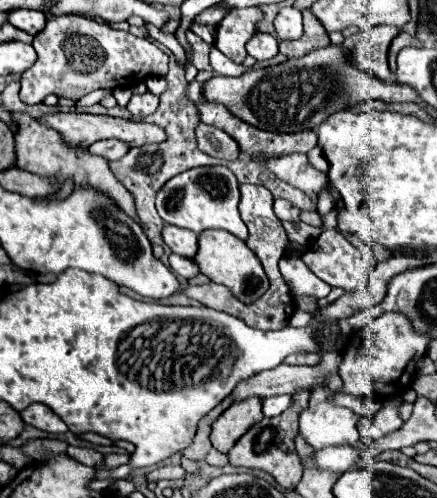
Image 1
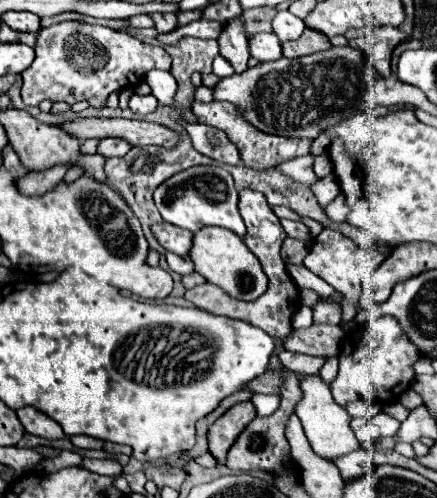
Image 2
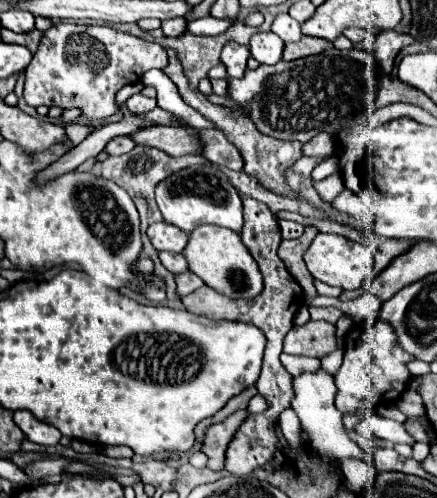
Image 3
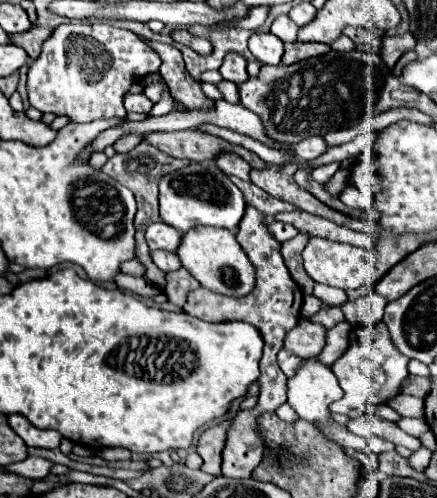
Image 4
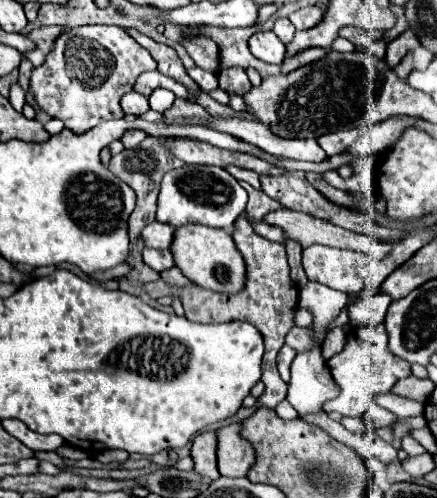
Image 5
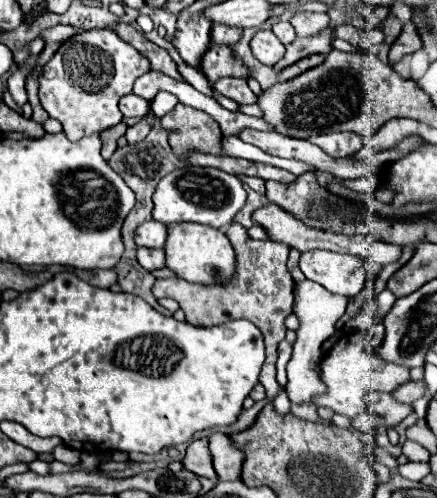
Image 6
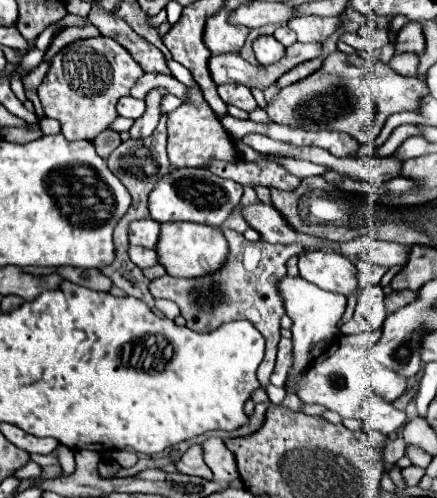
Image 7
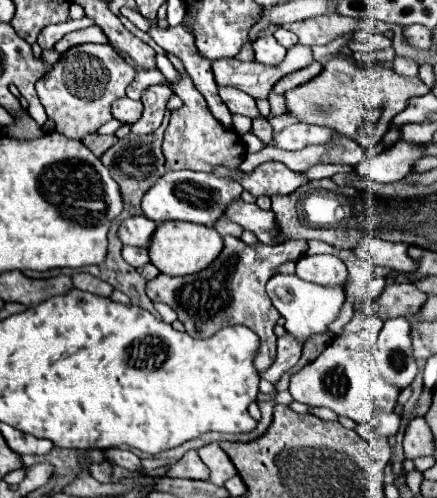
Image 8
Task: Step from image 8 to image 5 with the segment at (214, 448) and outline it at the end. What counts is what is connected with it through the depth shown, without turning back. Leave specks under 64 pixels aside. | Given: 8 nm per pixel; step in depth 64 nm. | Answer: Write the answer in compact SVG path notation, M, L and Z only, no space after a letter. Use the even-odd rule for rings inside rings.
M242 422L218 430L218 470L228 478L244 478L254 464L254 448L242 436Z

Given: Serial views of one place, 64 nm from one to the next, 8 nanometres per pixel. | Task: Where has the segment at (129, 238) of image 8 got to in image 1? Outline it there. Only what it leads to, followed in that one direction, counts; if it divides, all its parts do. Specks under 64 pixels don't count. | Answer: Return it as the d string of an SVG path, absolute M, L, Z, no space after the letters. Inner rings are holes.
M164 226L162 238L174 254L180 254L184 258L194 258L198 252L198 234L194 234L192 230L184 230L178 226Z

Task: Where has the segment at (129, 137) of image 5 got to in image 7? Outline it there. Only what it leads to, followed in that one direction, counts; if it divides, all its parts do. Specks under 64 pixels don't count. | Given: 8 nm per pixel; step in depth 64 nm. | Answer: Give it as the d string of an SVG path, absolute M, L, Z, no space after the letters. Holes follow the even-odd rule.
M158 88L158 90L152 90L148 96L146 96L146 112L142 118L138 118L134 122L134 126L130 128L130 138L132 140L138 140L138 138L146 138L154 132L158 120L160 120L160 98L166 94L166 90Z

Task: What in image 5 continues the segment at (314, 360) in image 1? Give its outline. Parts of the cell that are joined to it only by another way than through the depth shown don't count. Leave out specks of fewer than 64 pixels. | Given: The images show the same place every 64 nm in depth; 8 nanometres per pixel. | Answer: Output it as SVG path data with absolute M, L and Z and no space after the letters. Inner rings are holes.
M282 346L278 352L278 372L284 378L284 382L290 380L290 364L296 358L296 350L292 350L290 346Z

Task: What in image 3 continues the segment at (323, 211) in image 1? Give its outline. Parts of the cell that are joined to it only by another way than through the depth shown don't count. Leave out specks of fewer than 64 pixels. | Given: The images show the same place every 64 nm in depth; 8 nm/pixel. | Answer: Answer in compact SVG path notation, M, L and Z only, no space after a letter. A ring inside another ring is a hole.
M328 176L326 180L320 180L320 182L314 182L314 188L316 192L320 194L322 200L326 202L332 202L340 192L342 192L342 176Z

